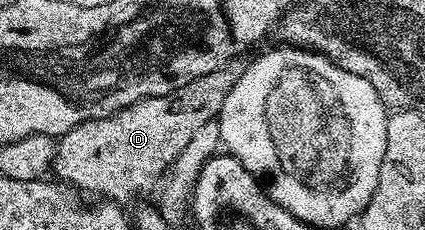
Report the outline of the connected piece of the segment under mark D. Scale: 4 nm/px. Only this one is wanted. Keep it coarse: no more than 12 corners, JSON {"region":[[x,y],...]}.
{"region":[[231,66],[58,137],[54,175],[120,206],[223,111]]}

